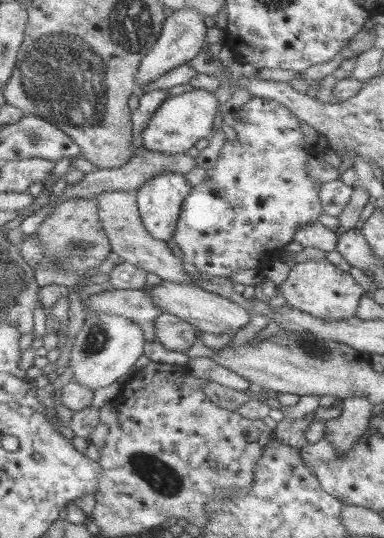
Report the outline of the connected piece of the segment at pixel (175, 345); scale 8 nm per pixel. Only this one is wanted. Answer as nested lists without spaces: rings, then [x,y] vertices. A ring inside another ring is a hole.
[[[168,313],[157,318],[155,327],[159,341],[173,351],[186,351],[196,340],[196,330],[200,332],[193,324]]]

